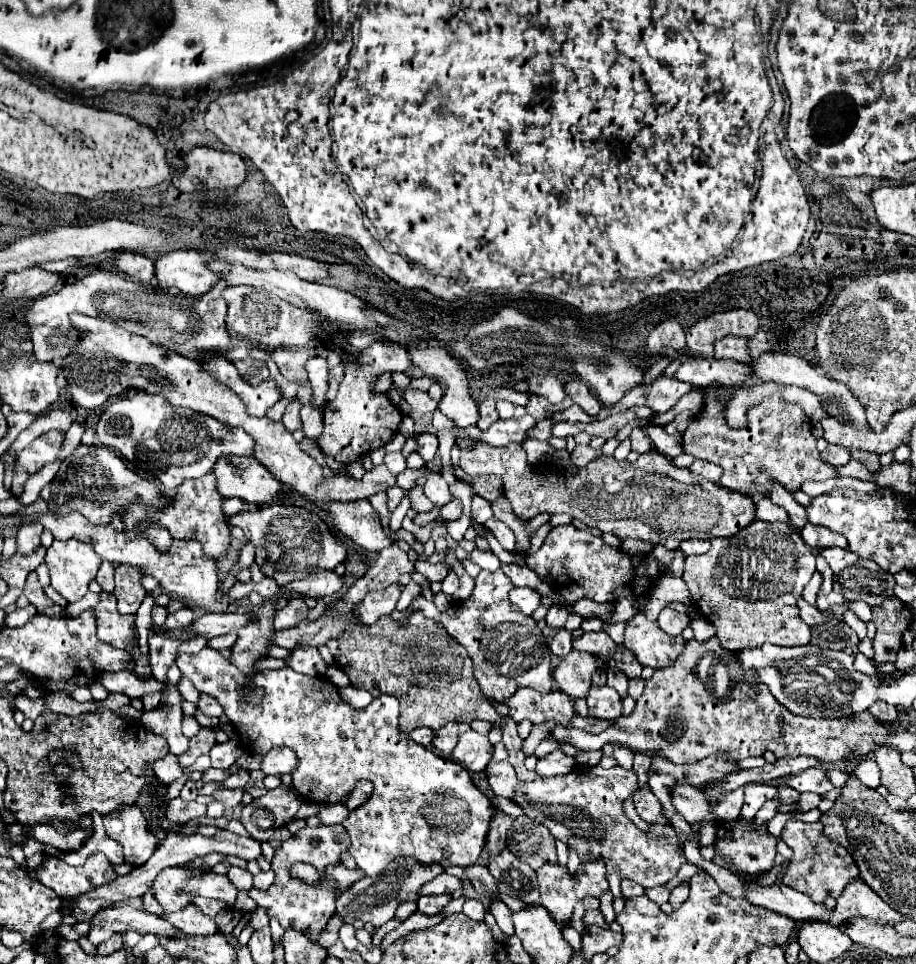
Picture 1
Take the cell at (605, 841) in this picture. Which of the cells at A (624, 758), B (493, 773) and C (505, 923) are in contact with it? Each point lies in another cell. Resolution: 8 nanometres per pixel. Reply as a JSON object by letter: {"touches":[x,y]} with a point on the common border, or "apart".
{"A":{"touches":[624,768]},"B":{"touches":[515,790]},"C":"apart"}

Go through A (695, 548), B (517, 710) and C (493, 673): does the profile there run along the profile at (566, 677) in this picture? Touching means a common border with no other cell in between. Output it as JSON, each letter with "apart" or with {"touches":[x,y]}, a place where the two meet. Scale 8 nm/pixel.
{"A":"apart","B":{"touches":[563,692]},"C":{"touches":[553,679]}}

